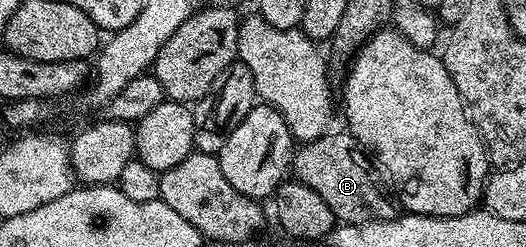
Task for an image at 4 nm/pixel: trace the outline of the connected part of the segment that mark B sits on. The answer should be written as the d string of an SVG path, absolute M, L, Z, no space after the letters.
M330 132L315 142L304 143L296 151L291 163L292 173L296 181L307 184L307 188L319 192L319 196L327 200L327 208L331 208L338 223L358 226L368 222L386 222L398 217L399 210L394 199L385 198L385 190L377 179L378 171L374 163L367 157L366 151L358 146L359 143L352 134Z

